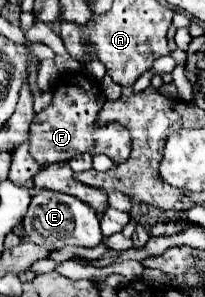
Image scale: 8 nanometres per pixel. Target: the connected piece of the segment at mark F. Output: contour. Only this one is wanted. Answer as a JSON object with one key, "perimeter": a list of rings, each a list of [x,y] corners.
{"perimeter":[[[63,74],[61,80],[57,80],[57,88],[53,88],[53,102],[39,114],[35,114],[31,130],[29,130],[29,142],[31,142],[31,156],[41,164],[53,164],[61,160],[71,160],[77,152],[89,152],[89,154],[107,154],[115,164],[121,164],[127,160],[131,152],[131,136],[125,126],[111,122],[103,128],[95,126],[97,112],[101,110],[105,102],[105,94],[101,92],[101,86],[93,82],[85,74]]]}

